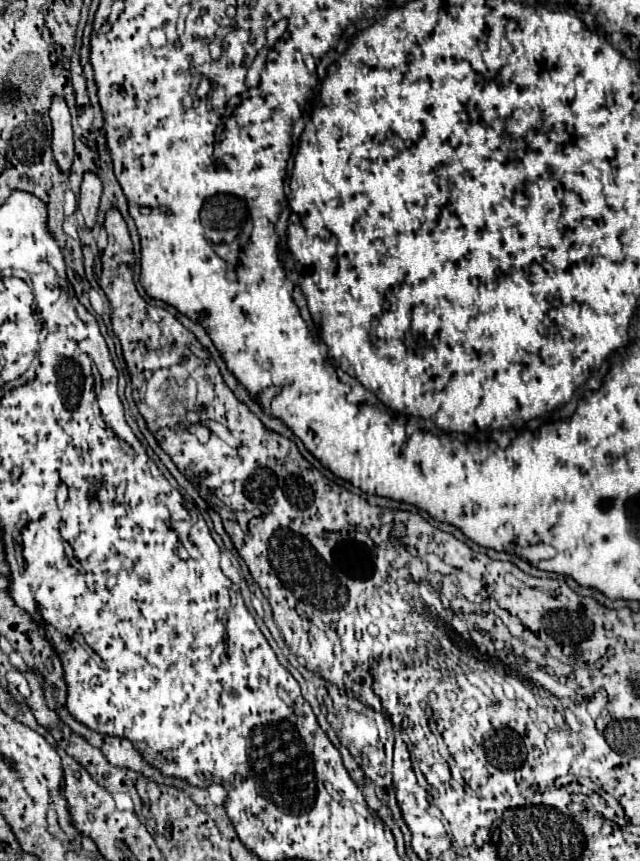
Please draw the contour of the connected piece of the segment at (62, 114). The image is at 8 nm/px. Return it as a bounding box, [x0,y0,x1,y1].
[49,97,73,173]

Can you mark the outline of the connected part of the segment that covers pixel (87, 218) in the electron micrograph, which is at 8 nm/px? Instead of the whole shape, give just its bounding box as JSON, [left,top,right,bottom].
[79,173,101,229]

